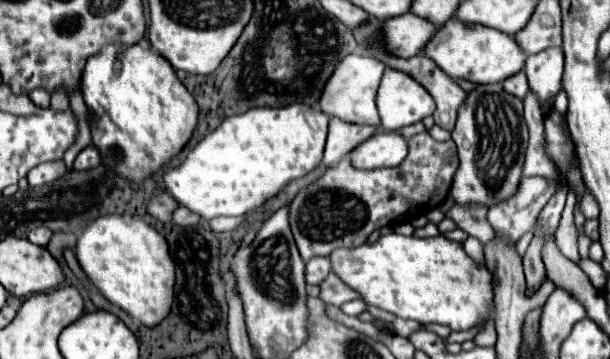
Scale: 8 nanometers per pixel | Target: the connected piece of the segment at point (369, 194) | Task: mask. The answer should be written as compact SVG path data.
M429 132L411 138L407 160L395 168L359 170L345 156L319 180L303 188L291 202L291 230L301 258L307 262L313 256L329 256L341 246L361 246L375 228L431 212L447 198L457 166L455 144L451 140L437 142Z

